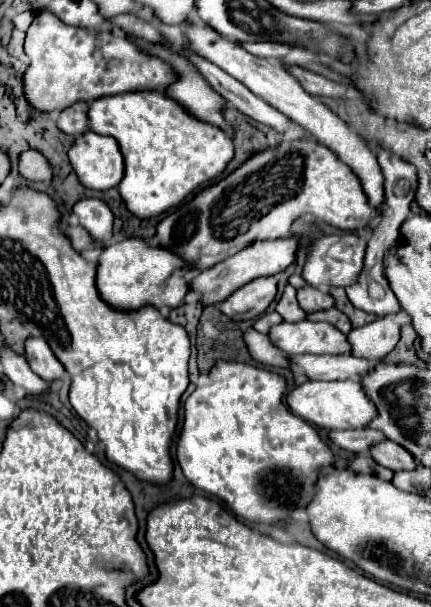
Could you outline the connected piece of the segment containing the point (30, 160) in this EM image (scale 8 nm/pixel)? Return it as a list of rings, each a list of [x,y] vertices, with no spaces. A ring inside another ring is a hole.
[[[26,150],[20,154],[20,162],[18,162],[18,172],[22,178],[26,180],[44,180],[44,182],[50,182],[52,178],[52,172],[50,172],[50,166],[46,162],[46,158],[36,152],[36,150]]]

